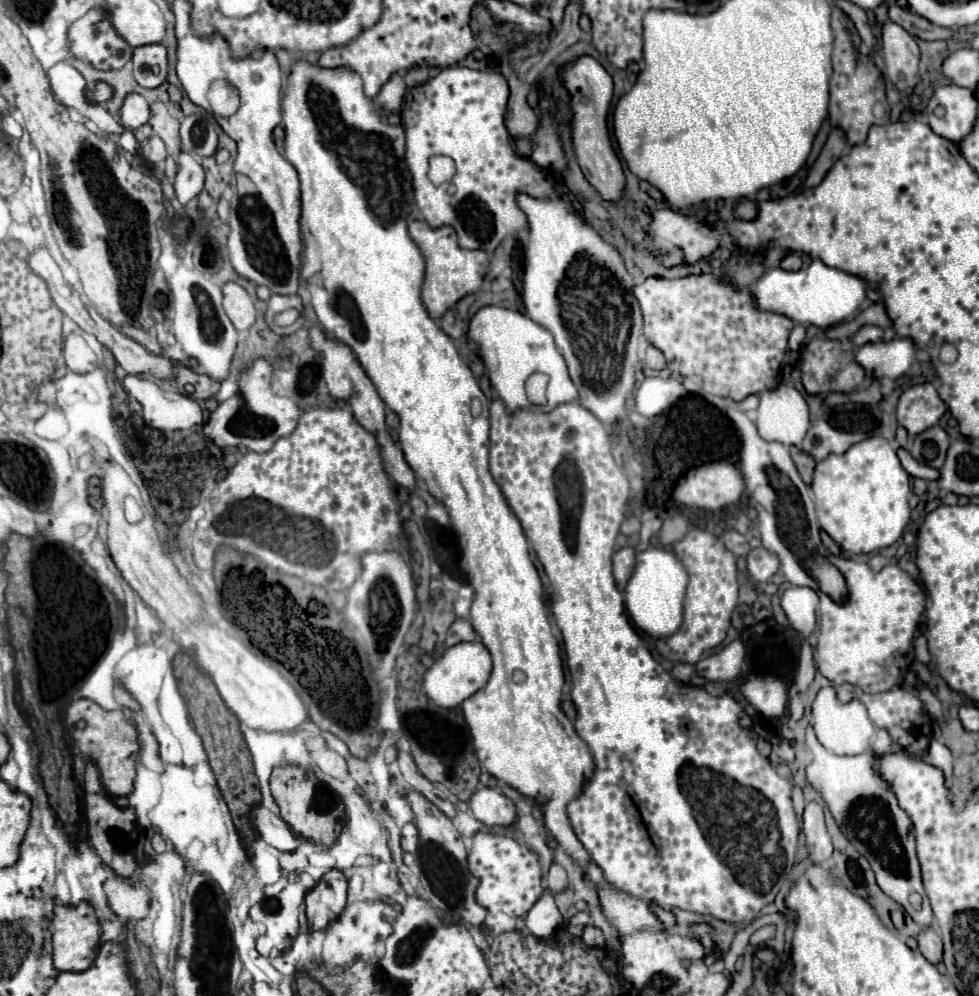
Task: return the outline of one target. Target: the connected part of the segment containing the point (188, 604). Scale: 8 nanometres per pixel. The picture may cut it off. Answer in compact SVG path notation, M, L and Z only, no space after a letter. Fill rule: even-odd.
M106 462L104 472L102 498L108 510L108 548L124 580L140 594L144 604L158 614L160 622L172 632L180 648L192 654L198 668L212 678L224 704L238 716L240 722L248 724L250 728L262 730L296 730L302 722L308 720L306 706L300 700L298 692L292 688L292 684L288 684L288 680L284 680L284 676L276 668L272 672L272 666L268 662L260 660L240 640L226 636L224 630L218 630L212 622L206 620L206 612L198 592L190 588L188 580L180 574L172 556L164 548L154 528L154 516L146 510L138 486L114 462ZM128 498L134 498L144 512L142 520L136 524L130 524L124 516Z

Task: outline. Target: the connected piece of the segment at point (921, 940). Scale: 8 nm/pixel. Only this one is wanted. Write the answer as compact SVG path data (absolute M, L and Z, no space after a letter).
M932 926L924 928L924 930L918 934L916 940L918 940L920 952L924 954L924 958L926 958L928 962L938 964L938 962L942 960L942 938L940 938L940 934L938 934Z

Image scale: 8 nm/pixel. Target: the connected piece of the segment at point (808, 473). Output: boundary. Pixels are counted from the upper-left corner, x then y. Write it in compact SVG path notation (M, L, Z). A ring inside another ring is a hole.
M790 448L790 450L792 450L792 460L794 460L794 464L796 464L796 468L798 468L802 480L804 480L806 484L810 484L810 482L812 482L812 474L814 474L816 462L812 460L812 456L804 454L804 452L798 450L798 448Z

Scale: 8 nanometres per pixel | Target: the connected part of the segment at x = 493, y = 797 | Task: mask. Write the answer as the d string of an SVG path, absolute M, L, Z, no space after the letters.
M478 788L470 798L470 810L486 826L512 826L518 822L516 804L498 788Z

